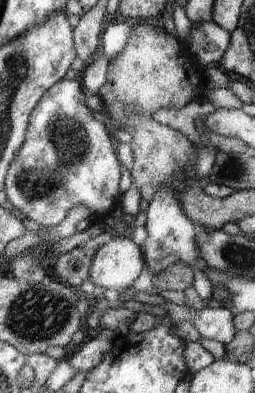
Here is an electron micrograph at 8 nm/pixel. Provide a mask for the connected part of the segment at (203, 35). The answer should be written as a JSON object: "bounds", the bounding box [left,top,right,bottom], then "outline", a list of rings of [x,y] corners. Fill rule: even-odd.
{"bounds":[189,22,230,68],"outline":[[[214,22],[194,25],[190,30],[192,42],[189,46],[191,54],[206,68],[218,65],[226,48],[230,46],[230,33]]]}

